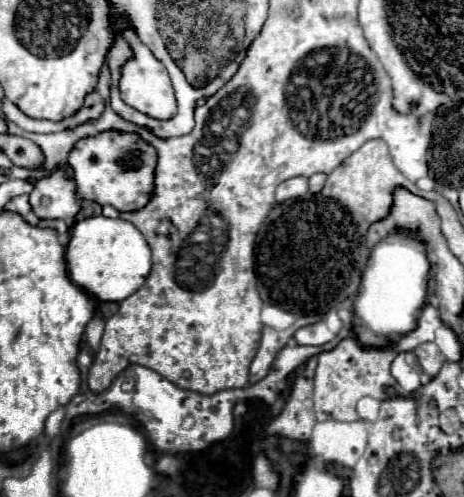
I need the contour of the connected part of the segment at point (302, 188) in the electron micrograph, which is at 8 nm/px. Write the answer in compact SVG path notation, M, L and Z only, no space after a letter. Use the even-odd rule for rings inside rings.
M293 177L285 183L281 183L277 187L277 193L275 193L275 201L277 203L285 203L289 199L295 199L295 197L301 197L307 193L307 179L305 177Z

